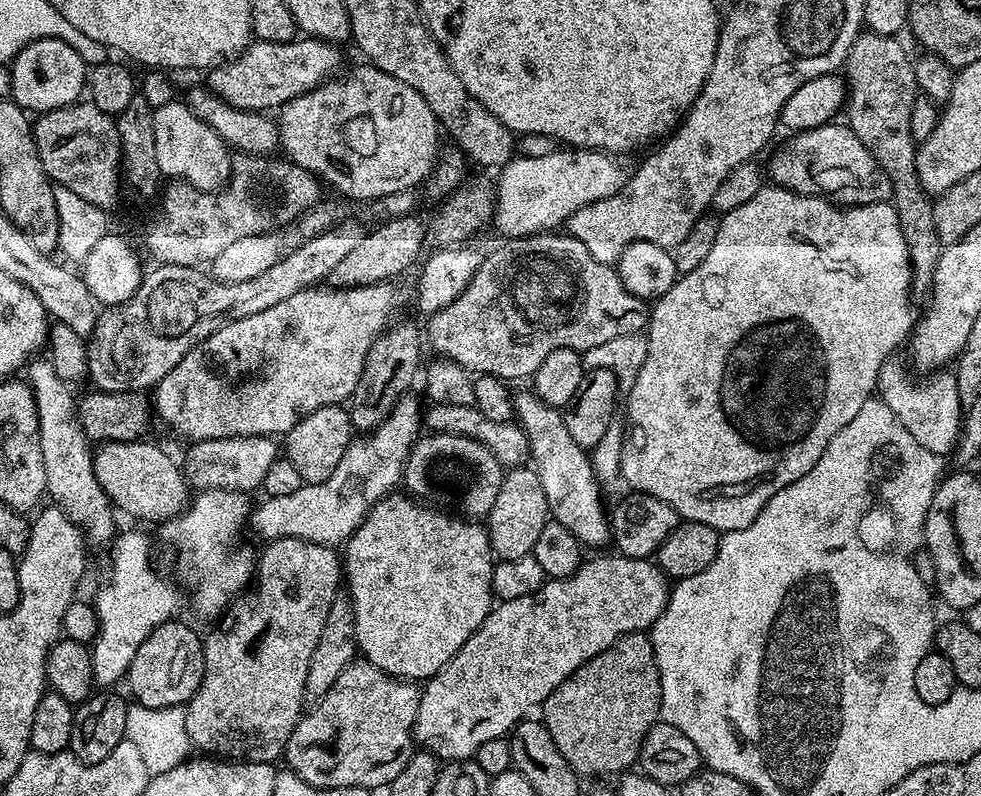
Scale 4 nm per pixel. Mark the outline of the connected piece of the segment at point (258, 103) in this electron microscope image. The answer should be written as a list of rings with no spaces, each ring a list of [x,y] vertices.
[[[300,38],[291,44],[271,44],[265,40],[256,40],[249,43],[240,55],[211,69],[207,73],[206,84],[215,96],[230,106],[241,108],[243,112],[268,114],[335,77],[341,71],[340,51],[335,44],[311,38]]]

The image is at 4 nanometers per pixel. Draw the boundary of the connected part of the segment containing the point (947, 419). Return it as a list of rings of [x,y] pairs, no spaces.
[[[899,358],[887,360],[882,366],[880,377],[876,383],[876,392],[879,399],[884,401],[886,406],[890,406],[890,410],[894,412],[898,418],[898,422],[902,422],[902,426],[906,426],[906,430],[910,430],[910,434],[914,434],[914,439],[921,446],[926,446],[926,450],[930,450],[934,454],[938,454],[941,458],[947,457],[957,446],[957,441],[961,435],[962,425],[962,405],[958,398],[958,390],[956,389],[955,375],[940,376],[944,374],[936,374],[933,380],[928,380],[925,384],[911,384],[904,377],[904,364]]]

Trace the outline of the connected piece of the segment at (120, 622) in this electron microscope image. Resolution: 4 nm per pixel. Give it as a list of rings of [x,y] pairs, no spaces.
[[[121,531],[111,545],[112,569],[108,572],[108,581],[96,592],[96,621],[100,624],[100,633],[90,645],[94,681],[100,686],[116,686],[128,674],[138,646],[150,638],[150,634],[167,620],[175,620],[180,613],[181,589],[171,584],[164,576],[152,569],[152,544],[144,532]]]

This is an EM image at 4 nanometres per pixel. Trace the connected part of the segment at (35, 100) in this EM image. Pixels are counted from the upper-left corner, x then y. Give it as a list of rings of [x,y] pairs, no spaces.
[[[42,38],[31,42],[17,52],[10,62],[12,70],[12,99],[17,106],[29,114],[53,112],[59,108],[71,108],[85,95],[89,65],[70,46],[54,38]]]

